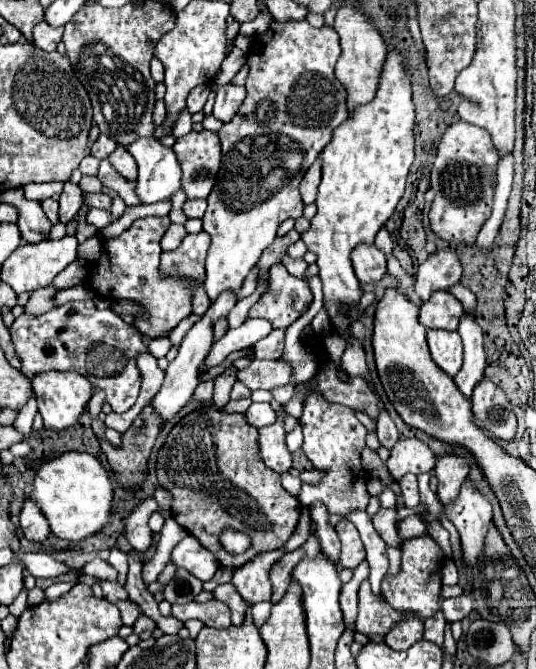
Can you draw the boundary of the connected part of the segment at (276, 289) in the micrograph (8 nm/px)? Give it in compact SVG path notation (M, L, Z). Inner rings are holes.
M277 264L271 268L271 286L269 290L259 298L257 304L251 306L249 316L251 318L265 318L273 324L273 328L287 328L293 324L305 306L309 306L313 300L313 294L309 286L291 276L285 266Z

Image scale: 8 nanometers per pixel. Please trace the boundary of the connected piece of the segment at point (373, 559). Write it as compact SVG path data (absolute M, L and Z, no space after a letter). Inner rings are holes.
M351 512L351 516L345 516L345 518L351 520L361 534L361 540L363 540L365 550L367 550L367 562L371 566L371 576L369 576L371 590L379 600L383 600L381 580L385 578L387 568L389 568L387 544L383 544L383 538L375 532L375 528L371 524L371 518L365 512Z

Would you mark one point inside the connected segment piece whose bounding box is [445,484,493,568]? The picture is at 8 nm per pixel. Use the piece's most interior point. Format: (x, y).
(470, 512)

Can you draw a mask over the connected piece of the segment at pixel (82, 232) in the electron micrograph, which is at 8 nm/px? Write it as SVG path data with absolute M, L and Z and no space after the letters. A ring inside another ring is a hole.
M83 202L83 204L81 204L81 208L79 208L79 214L77 214L79 224L77 224L77 232L75 232L75 238L79 240L79 244L83 244L85 240L89 240L89 238L97 236L97 232L99 232L93 224L89 224L89 222L87 222L87 212L89 212L89 206Z

